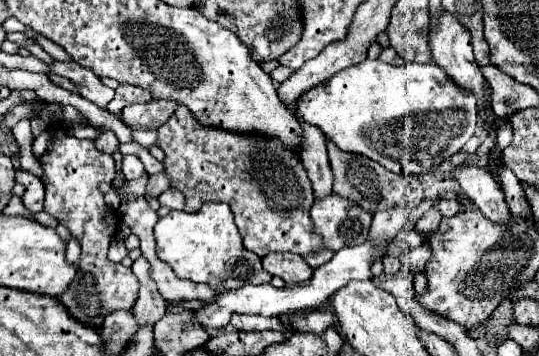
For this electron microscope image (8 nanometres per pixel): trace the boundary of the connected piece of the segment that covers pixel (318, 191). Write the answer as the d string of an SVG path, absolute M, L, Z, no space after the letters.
M296 113L296 117L302 123L302 143L298 149L300 161L308 171L314 195L326 197L332 191L332 171L326 155L326 137L314 125L304 123L300 119L300 113Z

